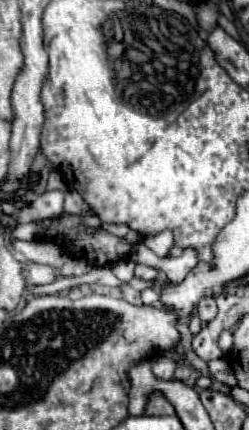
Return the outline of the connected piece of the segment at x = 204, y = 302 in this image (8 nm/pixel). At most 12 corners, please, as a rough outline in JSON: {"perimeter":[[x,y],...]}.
{"perimeter":[[211,296],[201,298],[197,304],[203,322],[213,320],[217,306]]}

